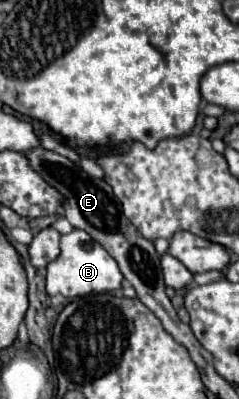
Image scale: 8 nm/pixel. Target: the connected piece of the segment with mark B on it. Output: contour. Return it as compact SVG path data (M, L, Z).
M73 229L67 235L61 235L61 253L55 261L47 265L47 293L63 295L63 297L83 297L89 293L115 291L121 287L123 275L115 263L115 259L85 231Z

